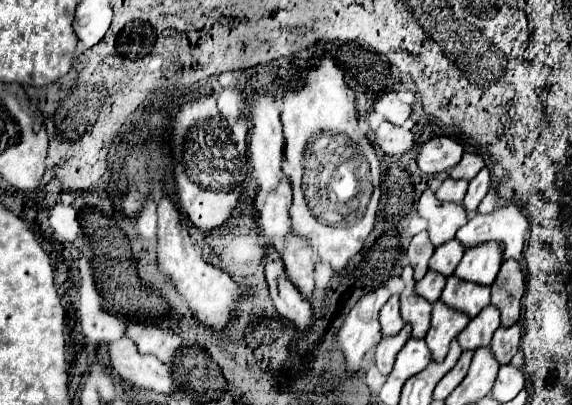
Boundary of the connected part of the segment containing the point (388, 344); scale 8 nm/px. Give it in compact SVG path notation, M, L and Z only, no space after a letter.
M406 323L404 329L398 333L398 335L392 335L392 337L382 337L382 341L378 343L376 347L376 367L380 369L382 375L388 375L392 371L392 365L394 365L394 357L396 353L402 349L402 345L408 341L412 333L412 325Z

